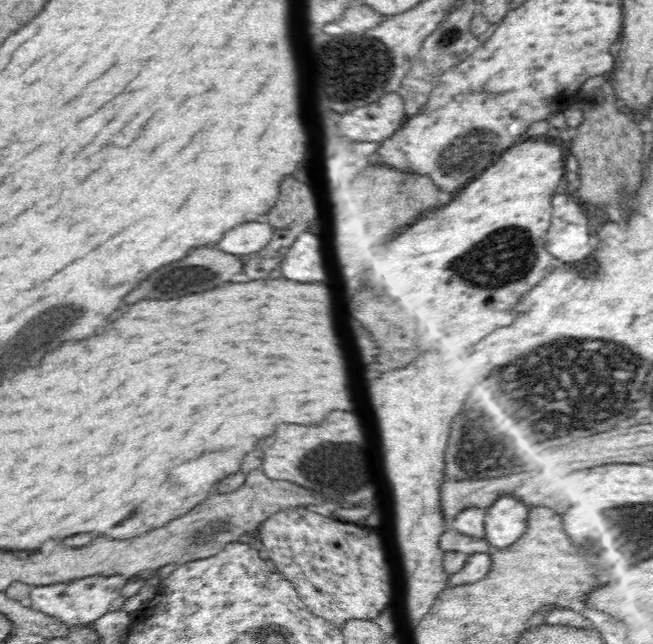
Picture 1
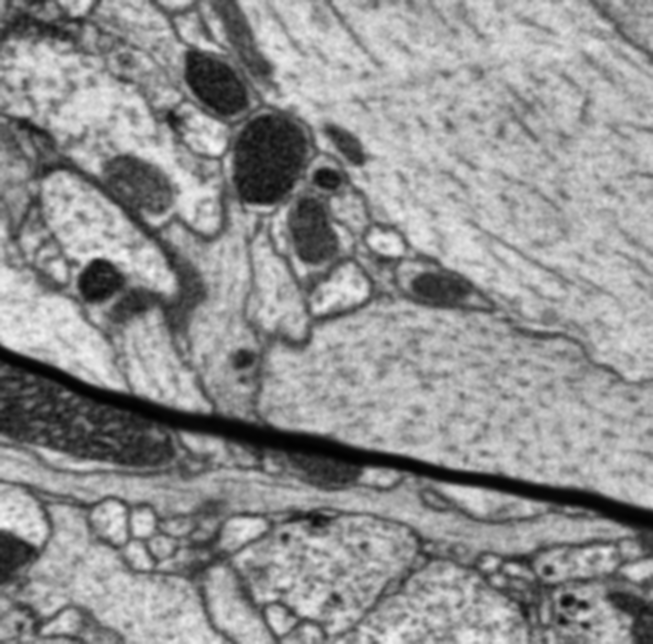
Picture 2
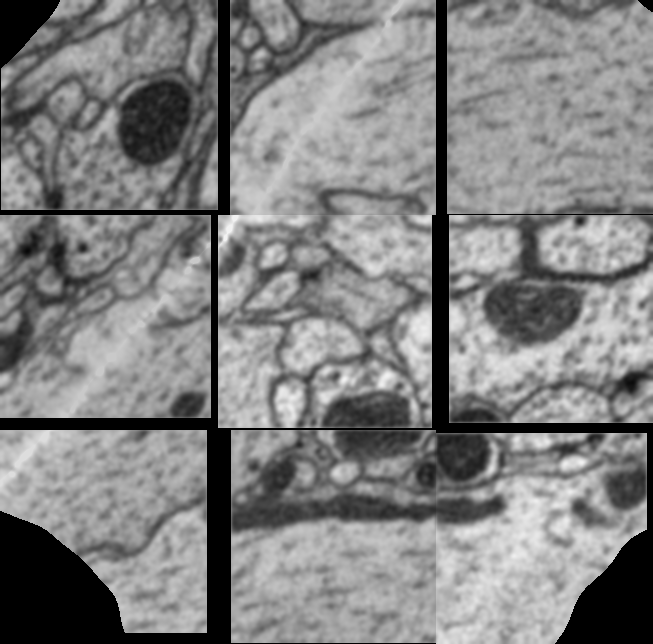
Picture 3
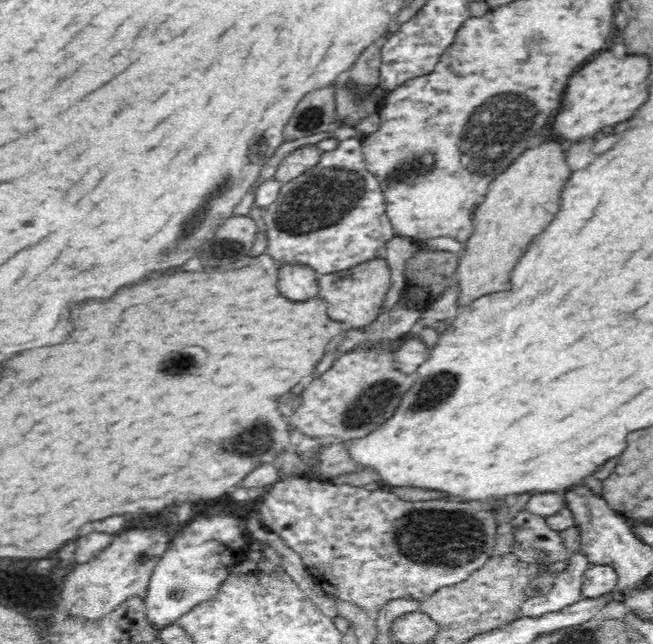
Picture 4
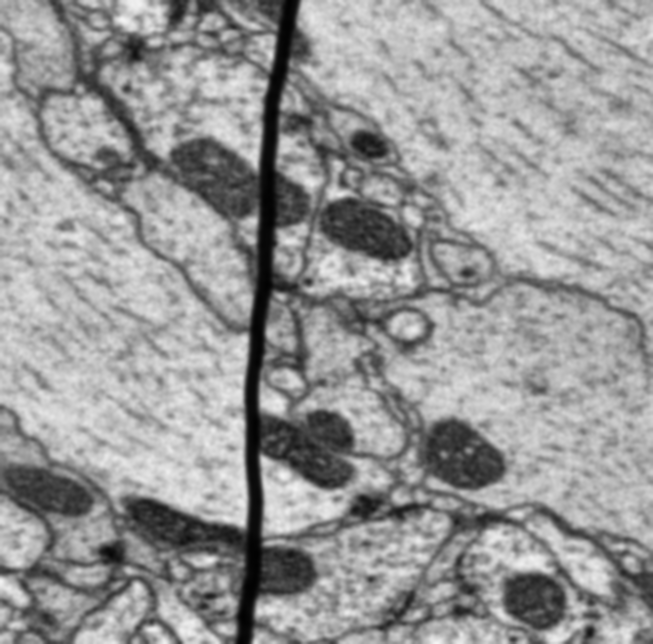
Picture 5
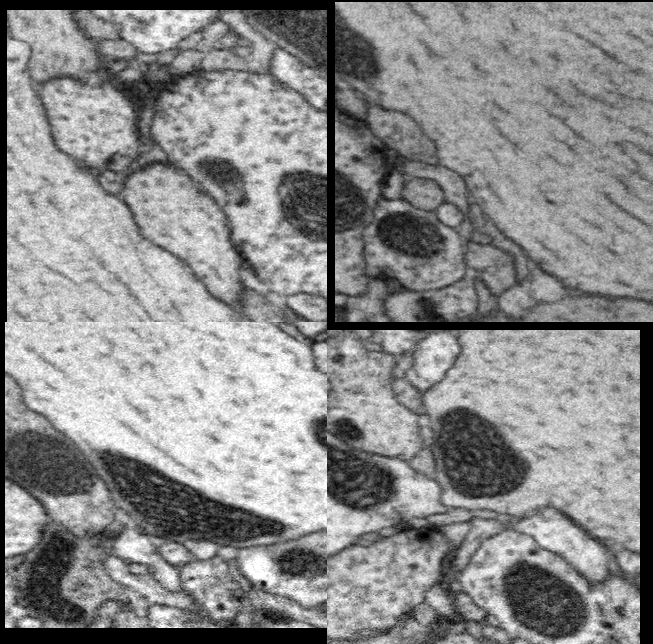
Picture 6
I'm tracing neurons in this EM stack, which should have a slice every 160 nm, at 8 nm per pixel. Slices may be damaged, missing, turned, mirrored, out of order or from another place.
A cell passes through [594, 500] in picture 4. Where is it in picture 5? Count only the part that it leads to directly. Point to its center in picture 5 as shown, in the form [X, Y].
[104, 634]

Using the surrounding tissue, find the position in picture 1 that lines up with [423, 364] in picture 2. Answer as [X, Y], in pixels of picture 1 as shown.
[218, 339]

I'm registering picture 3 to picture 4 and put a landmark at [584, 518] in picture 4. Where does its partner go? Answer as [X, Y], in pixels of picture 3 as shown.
[262, 18]

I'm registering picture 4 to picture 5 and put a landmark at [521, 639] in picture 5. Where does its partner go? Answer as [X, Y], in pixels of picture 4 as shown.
[196, 619]

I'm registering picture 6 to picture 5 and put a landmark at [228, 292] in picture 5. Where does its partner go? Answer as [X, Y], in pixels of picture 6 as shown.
[229, 301]

